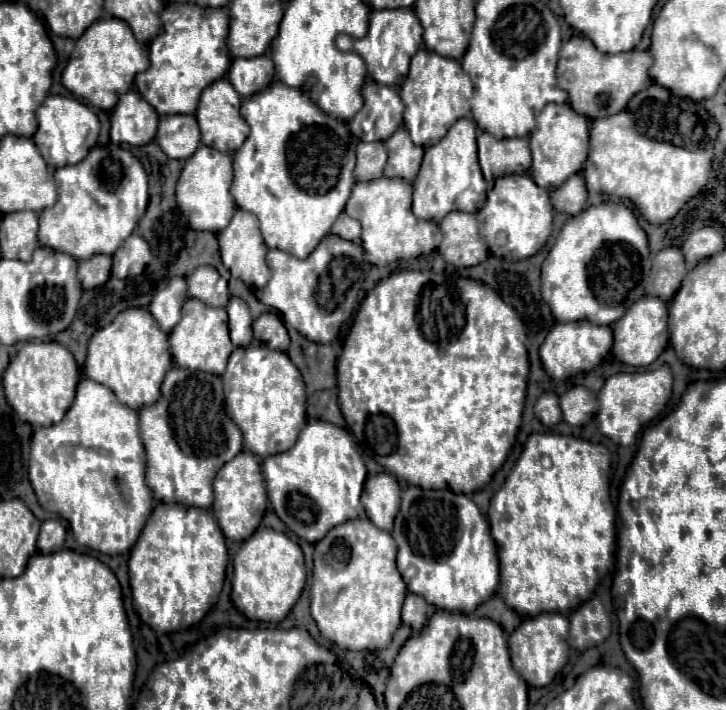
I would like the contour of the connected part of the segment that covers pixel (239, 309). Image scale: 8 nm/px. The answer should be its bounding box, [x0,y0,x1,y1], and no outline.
[228,297,252,347]

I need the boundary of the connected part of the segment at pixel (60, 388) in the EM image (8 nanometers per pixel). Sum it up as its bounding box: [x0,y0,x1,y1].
[2,341,78,427]

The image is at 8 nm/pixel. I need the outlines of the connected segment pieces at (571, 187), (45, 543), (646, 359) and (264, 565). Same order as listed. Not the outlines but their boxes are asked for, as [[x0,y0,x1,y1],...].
[[550,175,586,215],[38,519,66,553],[612,297,668,367],[230,527,306,621]]

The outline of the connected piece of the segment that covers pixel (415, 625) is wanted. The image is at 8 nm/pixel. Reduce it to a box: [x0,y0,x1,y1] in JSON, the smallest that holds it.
[402,593,428,631]

